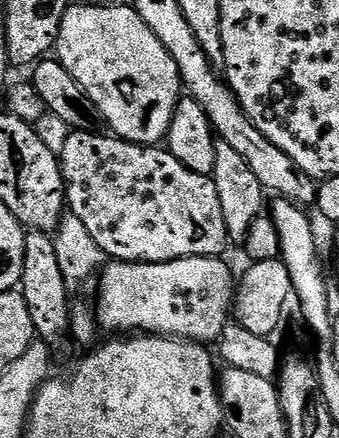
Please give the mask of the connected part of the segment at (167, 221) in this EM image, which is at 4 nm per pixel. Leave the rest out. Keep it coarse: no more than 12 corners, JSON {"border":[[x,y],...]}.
{"border":[[70,130],[68,210],[105,257],[217,257],[212,178],[161,145]]}

